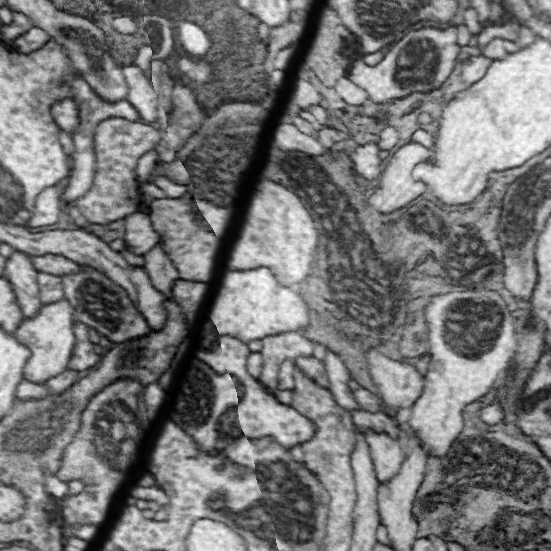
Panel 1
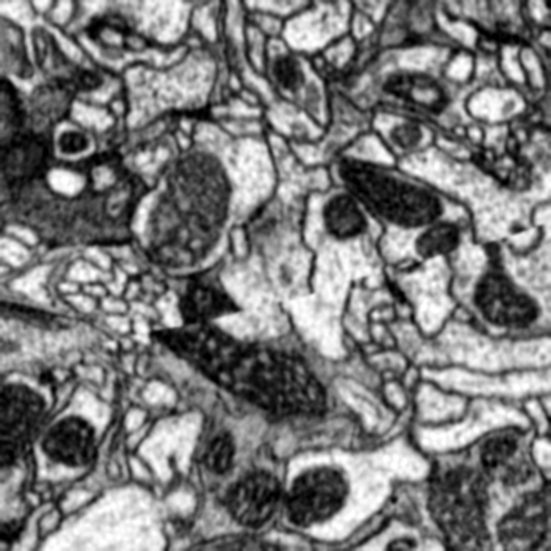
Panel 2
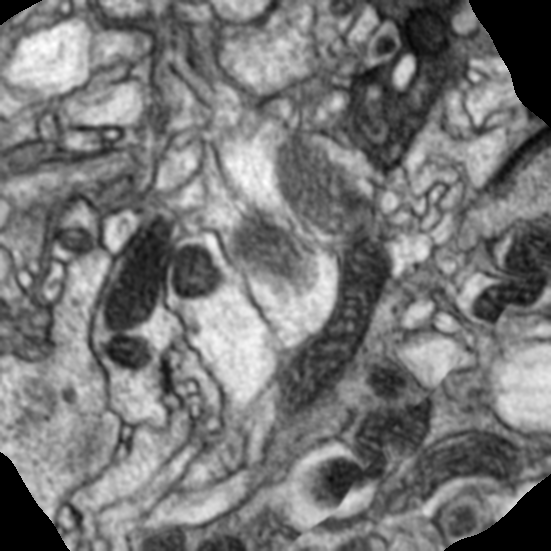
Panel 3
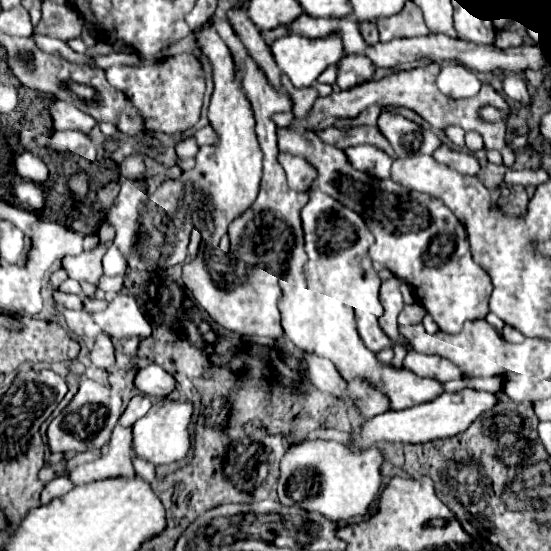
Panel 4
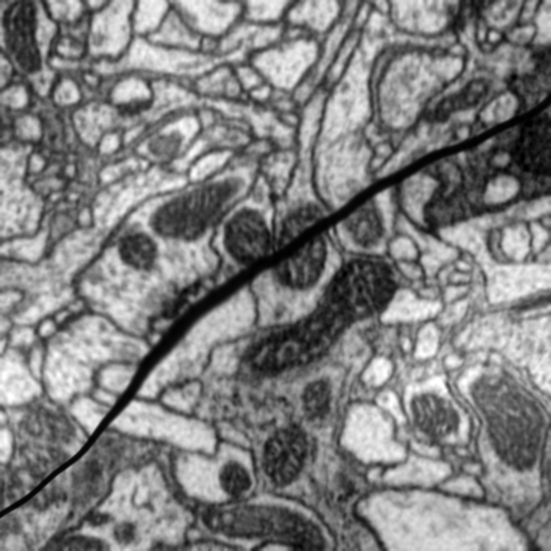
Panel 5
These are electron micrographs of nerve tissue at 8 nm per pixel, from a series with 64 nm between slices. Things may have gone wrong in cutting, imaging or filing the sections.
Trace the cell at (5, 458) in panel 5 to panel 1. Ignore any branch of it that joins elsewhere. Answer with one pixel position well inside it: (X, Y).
(423, 548)

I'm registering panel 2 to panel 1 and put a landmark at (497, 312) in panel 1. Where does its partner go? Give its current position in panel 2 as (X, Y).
(307, 520)

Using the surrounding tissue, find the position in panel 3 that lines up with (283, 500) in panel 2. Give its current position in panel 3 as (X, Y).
(357, 466)

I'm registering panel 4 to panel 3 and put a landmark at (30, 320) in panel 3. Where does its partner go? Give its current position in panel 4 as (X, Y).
(500, 172)

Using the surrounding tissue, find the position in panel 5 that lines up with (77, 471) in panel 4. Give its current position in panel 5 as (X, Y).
(443, 469)

